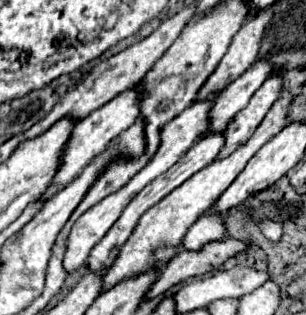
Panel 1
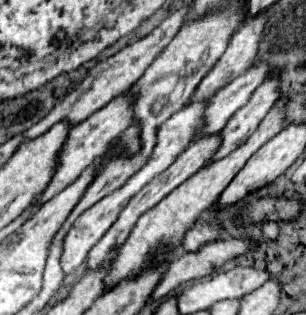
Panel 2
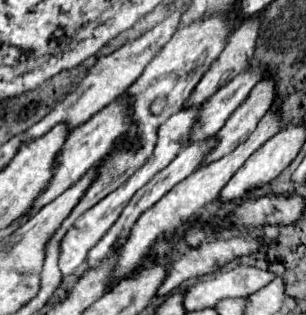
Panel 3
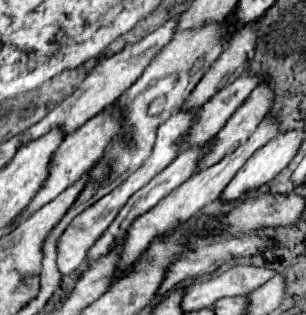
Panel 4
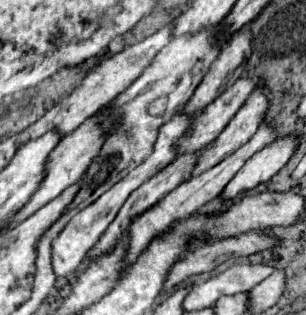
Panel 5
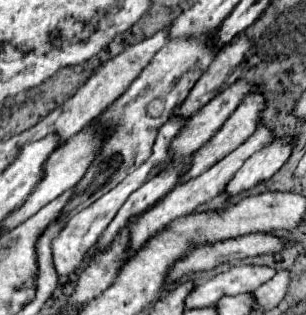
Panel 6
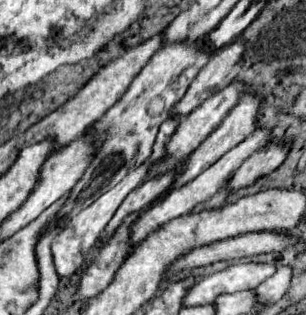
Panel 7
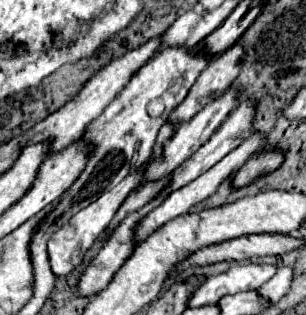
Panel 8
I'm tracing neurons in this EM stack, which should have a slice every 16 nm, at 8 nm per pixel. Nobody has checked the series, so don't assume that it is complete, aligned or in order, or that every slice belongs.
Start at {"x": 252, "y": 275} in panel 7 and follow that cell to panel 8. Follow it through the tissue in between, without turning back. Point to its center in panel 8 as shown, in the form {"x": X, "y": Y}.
{"x": 245, "y": 278}

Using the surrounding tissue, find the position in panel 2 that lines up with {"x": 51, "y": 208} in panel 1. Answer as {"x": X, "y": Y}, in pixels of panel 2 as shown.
{"x": 52, "y": 207}

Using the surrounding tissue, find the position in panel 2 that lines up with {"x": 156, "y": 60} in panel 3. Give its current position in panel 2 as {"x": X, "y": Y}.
{"x": 156, "y": 61}

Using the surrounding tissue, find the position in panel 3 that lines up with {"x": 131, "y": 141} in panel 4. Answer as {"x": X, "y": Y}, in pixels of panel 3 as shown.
{"x": 134, "y": 140}

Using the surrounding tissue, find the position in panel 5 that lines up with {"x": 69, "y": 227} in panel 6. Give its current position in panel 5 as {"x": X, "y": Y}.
{"x": 68, "y": 227}

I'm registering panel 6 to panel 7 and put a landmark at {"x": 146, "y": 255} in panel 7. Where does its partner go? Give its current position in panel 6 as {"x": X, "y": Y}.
{"x": 148, "y": 256}

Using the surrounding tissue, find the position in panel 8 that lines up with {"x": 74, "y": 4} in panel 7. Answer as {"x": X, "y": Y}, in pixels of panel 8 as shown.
{"x": 74, "y": 6}

